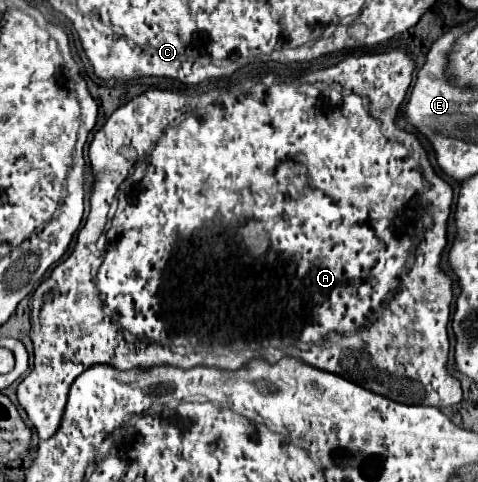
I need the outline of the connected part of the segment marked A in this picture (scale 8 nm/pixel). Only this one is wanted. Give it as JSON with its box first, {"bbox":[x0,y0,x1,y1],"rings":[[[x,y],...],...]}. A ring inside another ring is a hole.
{"bbox":[17,48,461,439],"rings":[[[390,48],[390,49],[387,49],[387,51],[383,51],[383,52],[374,52],[374,53],[366,53],[366,54],[363,54],[363,55],[360,55],[360,56],[348,56],[348,57],[347,57],[347,59],[345,59],[345,61],[341,61],[341,63],[339,63],[339,65],[335,65],[335,67],[329,67],[329,69],[325,69],[325,71],[317,71],[317,73],[309,73],[309,75],[307,75],[307,79],[305,79],[305,81],[303,81],[303,83],[299,83],[299,85],[297,85],[297,83],[295,83],[295,81],[293,81],[293,80],[289,80],[289,81],[287,81],[287,82],[285,82],[285,79],[283,79],[283,78],[281,78],[281,77],[279,77],[279,76],[276,76],[276,75],[274,75],[274,74],[272,74],[272,73],[268,73],[268,74],[265,74],[265,75],[264,75],[264,76],[262,76],[262,77],[261,77],[261,76],[259,76],[259,77],[253,77],[253,78],[251,78],[251,89],[249,89],[249,91],[243,91],[243,89],[239,89],[239,87],[233,87],[233,89],[229,89],[229,91],[225,91],[225,93],[219,93],[219,91],[213,91],[213,93],[207,93],[207,95],[199,95],[199,97],[191,97],[191,95],[185,95],[185,93],[184,93],[184,92],[181,92],[181,91],[174,91],[174,90],[159,90],[159,89],[153,89],[153,90],[152,90],[152,89],[149,89],[149,90],[147,90],[147,93],[141,93],[141,95],[137,95],[137,97],[135,97],[135,99],[131,99],[131,101],[129,101],[129,103],[125,103],[125,105],[121,105],[121,107],[119,107],[119,109],[117,109],[117,111],[115,111],[115,113],[113,113],[113,115],[111,115],[111,117],[109,117],[109,119],[107,119],[107,121],[105,121],[105,125],[103,125],[103,127],[101,127],[101,129],[99,129],[99,131],[97,131],[97,133],[95,133],[95,137],[93,137],[93,141],[91,141],[91,145],[89,145],[89,165],[91,165],[91,173],[93,173],[93,191],[91,191],[91,199],[89,199],[89,203],[91,203],[91,205],[89,205],[89,215],[87,215],[87,223],[85,223],[85,225],[83,225],[83,229],[81,229],[81,231],[79,231],[79,233],[77,233],[77,236],[76,236],[76,243],[75,243],[75,247],[74,247],[74,250],[73,250],[73,252],[72,252],[72,253],[71,253],[71,255],[70,255],[70,256],[69,256],[69,257],[68,257],[68,258],[67,258],[67,259],[66,259],[66,260],[64,260],[64,261],[62,261],[62,262],[60,262],[60,263],[59,263],[59,265],[58,265],[58,266],[56,266],[56,268],[55,268],[55,269],[54,269],[54,270],[53,270],[53,271],[52,271],[52,273],[51,273],[51,276],[50,276],[50,279],[51,279],[51,280],[52,280],[52,281],[53,281],[53,283],[54,283],[54,287],[53,287],[53,288],[54,288],[54,289],[55,289],[55,291],[50,291],[50,293],[48,293],[48,295],[45,295],[45,299],[41,299],[41,301],[39,301],[39,303],[41,303],[41,305],[43,305],[43,307],[39,307],[39,305],[37,305],[37,295],[35,295],[35,297],[31,297],[31,333],[29,333],[29,335],[31,335],[31,341],[33,341],[33,349],[35,349],[35,365],[33,365],[33,371],[31,371],[31,373],[29,373],[29,375],[27,375],[27,377],[25,377],[25,379],[23,379],[23,381],[21,381],[21,383],[19,383],[19,387],[17,387],[17,401],[19,401],[19,405],[21,405],[21,407],[23,407],[23,409],[25,409],[25,413],[27,413],[27,417],[29,417],[29,421],[31,421],[31,423],[33,423],[33,427],[35,427],[35,429],[37,429],[37,435],[39,435],[39,439],[49,439],[49,437],[51,437],[51,435],[53,435],[53,433],[55,433],[55,431],[57,431],[57,427],[59,427],[59,423],[61,423],[61,415],[63,415],[63,409],[65,409],[65,403],[67,403],[67,393],[69,393],[69,387],[71,387],[71,383],[73,383],[73,381],[75,381],[75,377],[77,377],[77,375],[79,375],[79,373],[83,373],[83,371],[85,371],[85,369],[89,369],[89,367],[91,367],[91,365],[97,365],[97,363],[107,363],[107,365],[113,365],[113,367],[117,367],[117,369],[133,369],[133,367],[141,367],[141,365],[143,365],[143,367],[153,367],[153,365],[163,365],[163,363],[167,363],[167,365],[177,365],[177,367],[183,367],[183,369],[189,369],[189,367],[195,367],[195,365],[215,365],[215,367],[221,367],[221,369],[237,369],[237,367],[241,367],[241,365],[243,365],[243,363],[247,363],[247,361],[249,361],[249,359],[253,359],[253,357],[261,357],[261,359],[267,359],[267,361],[269,361],[269,363],[275,363],[275,361],[279,361],[279,359],[281,359],[281,357],[287,357],[287,355],[291,355],[291,357],[299,357],[299,359],[303,359],[303,361],[305,361],[305,363],[309,363],[309,365],[313,365],[313,367],[319,367],[319,369],[325,369],[325,371],[331,371],[331,373],[337,373],[337,375],[343,375],[343,377],[345,377],[345,379],[351,379],[351,381],[353,381],[353,383],[359,383],[359,385],[361,385],[361,387],[365,387],[365,389],[369,389],[369,391],[373,391],[373,393],[379,393],[379,395],[383,395],[383,397],[389,397],[389,399],[393,399],[393,401],[399,401],[399,403],[405,403],[405,405],[431,405],[431,407],[439,407],[439,409],[443,409],[443,407],[451,407],[451,405],[457,405],[457,403],[459,403],[459,401],[461,401],[461,385],[459,385],[459,381],[457,381],[457,379],[455,379],[455,377],[451,377],[451,375],[449,375],[449,371],[447,371],[447,355],[449,355],[449,337],[447,337],[447,323],[449,323],[449,305],[451,305],[451,297],[453,297],[453,295],[451,295],[451,279],[449,279],[449,277],[447,277],[447,275],[445,275],[445,273],[443,273],[443,271],[441,271],[441,269],[439,269],[439,255],[441,255],[441,251],[444,251],[444,250],[445,250],[445,248],[446,248],[446,246],[447,246],[447,244],[448,244],[448,241],[447,241],[447,232],[446,232],[446,231],[447,231],[447,222],[448,222],[448,220],[449,220],[449,209],[451,209],[451,201],[453,201],[453,191],[451,191],[451,187],[449,187],[449,184],[448,184],[448,183],[447,183],[447,182],[446,182],[446,181],[445,181],[445,180],[444,180],[444,179],[443,179],[443,178],[439,178],[439,175],[438,175],[438,173],[437,173],[437,172],[436,172],[436,171],[435,171],[435,170],[434,170],[434,168],[433,168],[433,167],[432,167],[432,165],[431,165],[431,163],[430,163],[430,162],[429,162],[429,160],[428,160],[428,156],[427,156],[427,152],[426,152],[426,150],[425,150],[425,149],[424,149],[424,148],[423,148],[423,146],[422,146],[422,145],[421,145],[421,143],[420,143],[420,141],[419,141],[419,139],[418,139],[418,137],[417,137],[417,136],[416,136],[416,135],[415,135],[415,134],[413,134],[413,133],[409,133],[409,132],[406,132],[406,131],[404,131],[404,130],[400,130],[400,129],[399,129],[399,128],[398,128],[398,127],[397,127],[397,125],[396,125],[396,121],[397,121],[397,119],[398,119],[398,117],[399,117],[399,113],[400,113],[400,111],[401,111],[401,108],[400,108],[400,107],[401,107],[401,106],[402,106],[402,104],[403,104],[403,99],[405,99],[405,93],[407,93],[407,91],[408,91],[408,90],[409,90],[409,87],[410,87],[410,85],[411,85],[411,73],[413,73],[413,67],[415,67],[415,65],[413,65],[413,61],[411,61],[411,59],[409,59],[409,57],[407,57],[407,53],[405,53],[405,51],[403,51],[403,49],[391,49],[391,48]],[[119,191],[121,191],[121,195],[119,195],[119,205],[117,205],[117,211],[115,211],[115,217],[113,217],[113,227],[111,227],[111,229],[109,229],[109,231],[107,231],[107,255],[105,255],[105,261],[103,261],[103,265],[101,265],[101,269],[99,269],[99,273],[97,273],[97,287],[99,287],[99,291],[101,291],[101,293],[107,293],[107,305],[109,305],[109,307],[105,307],[105,303],[103,303],[103,305],[101,305],[101,299],[100,299],[100,293],[99,293],[99,291],[98,291],[98,289],[97,289],[97,287],[96,287],[96,284],[95,284],[95,283],[94,283],[94,281],[93,281],[93,276],[92,276],[92,274],[91,274],[91,270],[92,270],[92,266],[93,266],[93,263],[94,263],[94,261],[95,261],[95,260],[96,260],[96,259],[98,259],[98,258],[99,258],[99,257],[100,257],[100,256],[101,256],[101,252],[100,252],[100,251],[99,251],[99,249],[98,249],[98,248],[97,248],[97,246],[96,246],[96,243],[97,243],[97,240],[98,240],[98,239],[99,239],[99,235],[101,235],[101,233],[103,233],[103,229],[105,229],[105,223],[107,223],[107,213],[109,213],[109,207],[111,207],[111,201],[113,201],[113,199],[115,199],[115,195],[117,195],[117,193],[119,193]]]}

